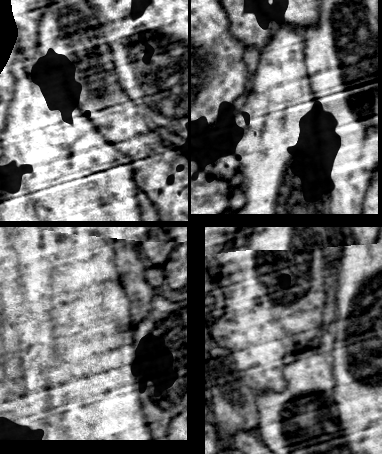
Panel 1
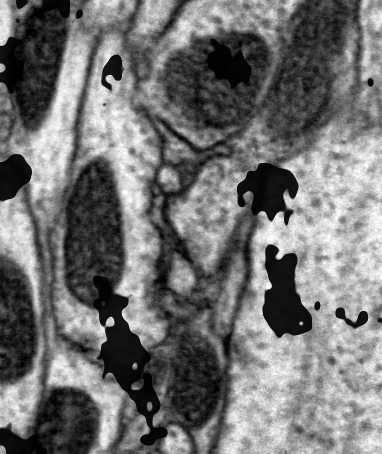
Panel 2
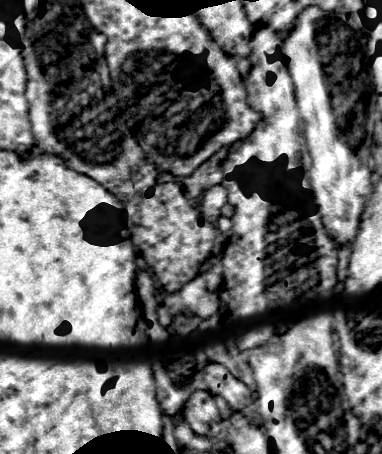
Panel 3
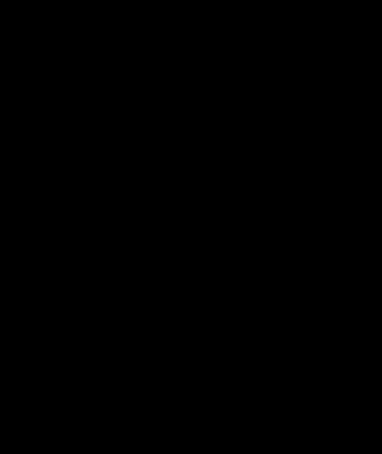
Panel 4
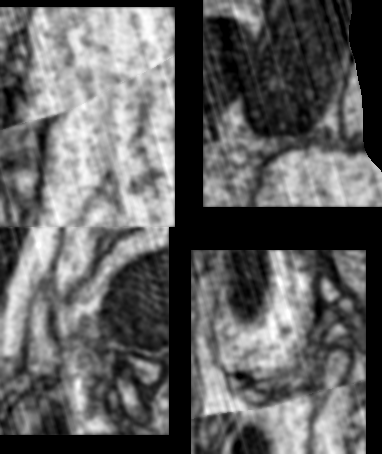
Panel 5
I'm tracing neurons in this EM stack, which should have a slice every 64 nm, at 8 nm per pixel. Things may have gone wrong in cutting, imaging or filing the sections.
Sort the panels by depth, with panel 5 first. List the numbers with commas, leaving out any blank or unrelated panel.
5, 3, 2, 1

